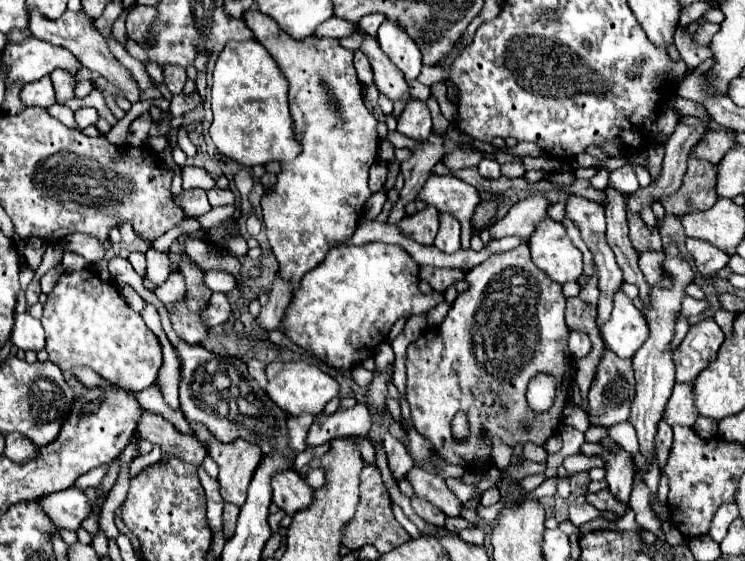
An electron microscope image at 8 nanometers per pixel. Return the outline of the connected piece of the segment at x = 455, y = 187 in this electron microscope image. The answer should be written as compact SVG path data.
M432 174L424 184L420 198L426 204L434 204L440 212L454 216L462 226L462 242L470 242L470 218L480 204L480 192L452 176Z

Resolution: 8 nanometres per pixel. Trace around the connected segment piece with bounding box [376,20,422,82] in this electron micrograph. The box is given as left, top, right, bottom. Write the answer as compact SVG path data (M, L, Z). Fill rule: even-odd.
M384 20L378 28L376 40L382 52L402 70L408 82L418 78L422 68L422 54L414 44L414 40L410 40L410 36L402 32L402 28L398 28L396 24L390 24L390 20Z

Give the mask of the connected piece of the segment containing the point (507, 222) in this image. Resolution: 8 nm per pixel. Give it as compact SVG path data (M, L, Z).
M528 196L522 202L516 202L508 214L502 220L496 220L488 230L490 230L490 238L504 238L504 236L522 236L524 240L536 230L538 222L550 218L548 216L548 206L552 206L552 202L542 196Z

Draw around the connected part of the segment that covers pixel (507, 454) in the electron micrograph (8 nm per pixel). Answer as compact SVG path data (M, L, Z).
M498 438L493 439L492 462L497 468L507 470L510 466L513 449L502 443Z

